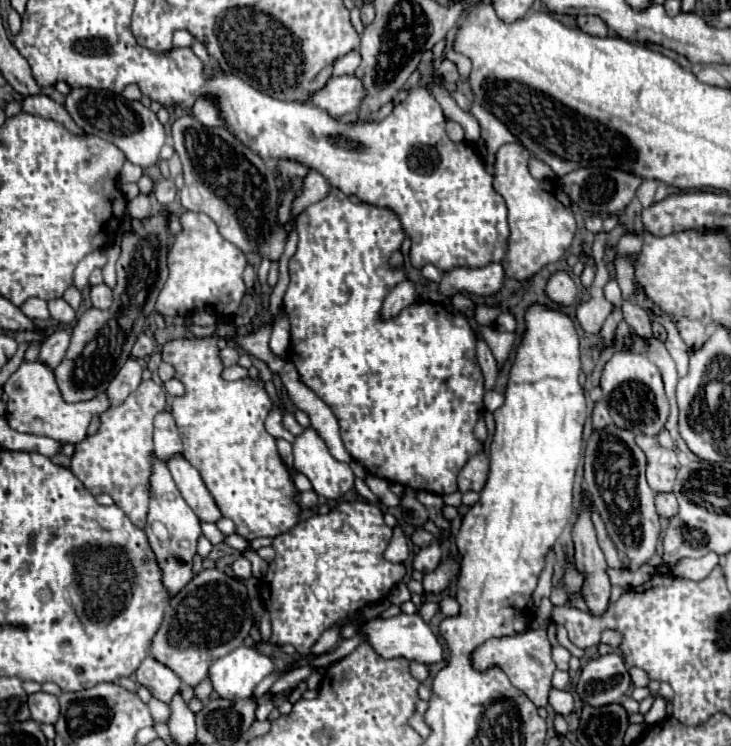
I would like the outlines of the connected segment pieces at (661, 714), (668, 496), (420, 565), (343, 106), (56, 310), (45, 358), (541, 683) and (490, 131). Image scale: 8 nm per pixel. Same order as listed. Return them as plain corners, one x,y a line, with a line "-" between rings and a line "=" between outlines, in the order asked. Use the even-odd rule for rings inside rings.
658,697
652,705
652,709
646,713
646,723
654,725
654,723
660,723
664,717
666,717
666,703
662,701
662,697
=
656,493
656,509
658,509
658,515
662,515
666,519
676,515
678,501
676,501
674,493
=
432,541
428,547
420,549
420,553
414,557
414,569
420,573
430,573
438,567
442,559
442,549
438,541
=
342,75
332,77
324,89
312,95
310,103
326,109
334,117
344,117
348,113
354,113
358,105
362,105
364,97
366,89
356,75
=
64,299
48,301
48,311
50,311
52,319
56,319
58,323
72,323
74,321
74,309
=
62,329
62,331
52,333
48,339
44,339
40,345
38,361
42,361
44,365
50,365
50,369
54,369
66,355
66,349
70,343
70,333
72,333
70,329
=
550,621
544,623
544,625
538,625
534,629
528,629
526,633
518,633
514,637
494,637
490,641
484,641
470,655
470,663
478,671
486,671
490,667
502,669
508,675
510,683
514,687
518,687
522,693
526,693
526,697
534,705
546,707
548,705
548,693
550,693
550,687
552,687
552,673
556,669
552,655
550,655
549,625
=
474,103
470,113
478,119
478,123
482,127
482,139
486,141
488,152
486,163
491,165
491,156
494,157
504,143
514,143
516,137
492,113
488,113
480,103

